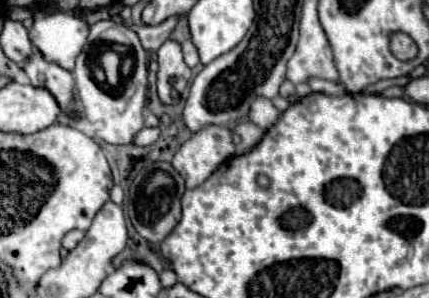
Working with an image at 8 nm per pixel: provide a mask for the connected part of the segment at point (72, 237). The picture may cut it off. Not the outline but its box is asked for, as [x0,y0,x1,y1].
[61,229,85,249]

